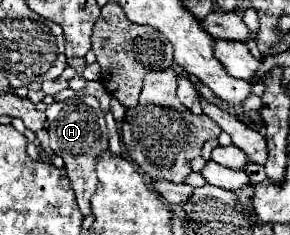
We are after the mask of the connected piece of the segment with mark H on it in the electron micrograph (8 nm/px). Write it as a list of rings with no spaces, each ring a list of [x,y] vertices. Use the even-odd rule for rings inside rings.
[[[82,94],[72,96],[64,102],[54,102],[46,108],[46,116],[50,122],[48,134],[50,134],[50,148],[64,158],[64,168],[68,170],[68,178],[72,182],[72,188],[76,192],[76,202],[84,216],[90,214],[90,198],[96,192],[96,172],[94,172],[94,160],[96,156],[108,148],[108,134],[106,134],[106,122],[104,112],[100,110],[100,102],[94,96]]]

